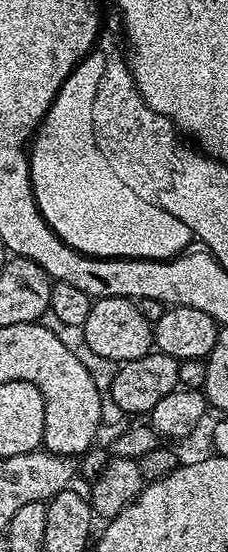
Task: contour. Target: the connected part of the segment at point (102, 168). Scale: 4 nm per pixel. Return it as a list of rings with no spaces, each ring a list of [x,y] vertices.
[[[95,50],[61,84],[29,146],[35,204],[53,233],[81,254],[93,258],[170,260],[190,247],[187,245],[193,242],[191,229],[177,216],[169,216],[165,208],[131,194],[125,181],[119,181],[109,168],[109,158],[119,152],[117,148],[123,148],[121,142],[133,140],[127,132],[155,130],[157,134],[157,126],[153,118],[145,118],[147,126],[133,130],[127,128],[133,124],[127,124],[125,118],[99,124],[97,100],[107,78],[109,60]]]

